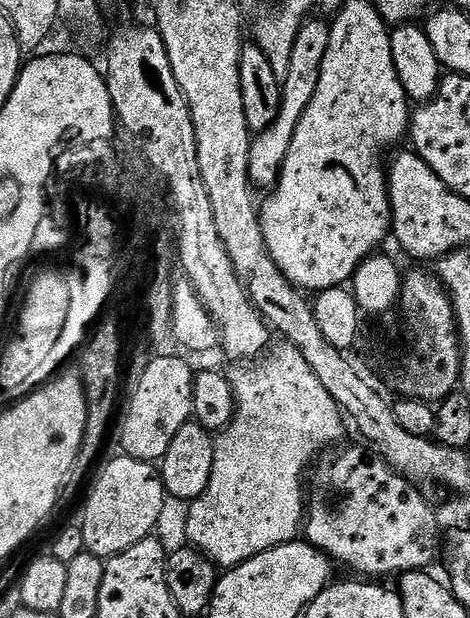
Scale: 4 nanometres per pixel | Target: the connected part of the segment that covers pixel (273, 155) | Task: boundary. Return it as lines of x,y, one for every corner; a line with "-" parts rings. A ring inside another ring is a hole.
309,19
304,22
304,26
294,39
294,51
290,51
288,74
283,77
280,86
281,107
277,118
268,128
257,132
252,138
250,179
257,190
271,191
275,189
280,179
284,160
290,151
290,143
298,131
298,123
306,107
310,107
310,99
314,99
314,91
318,91
318,83
322,79
322,61
326,59
326,50
330,47
331,30
332,26
327,20

